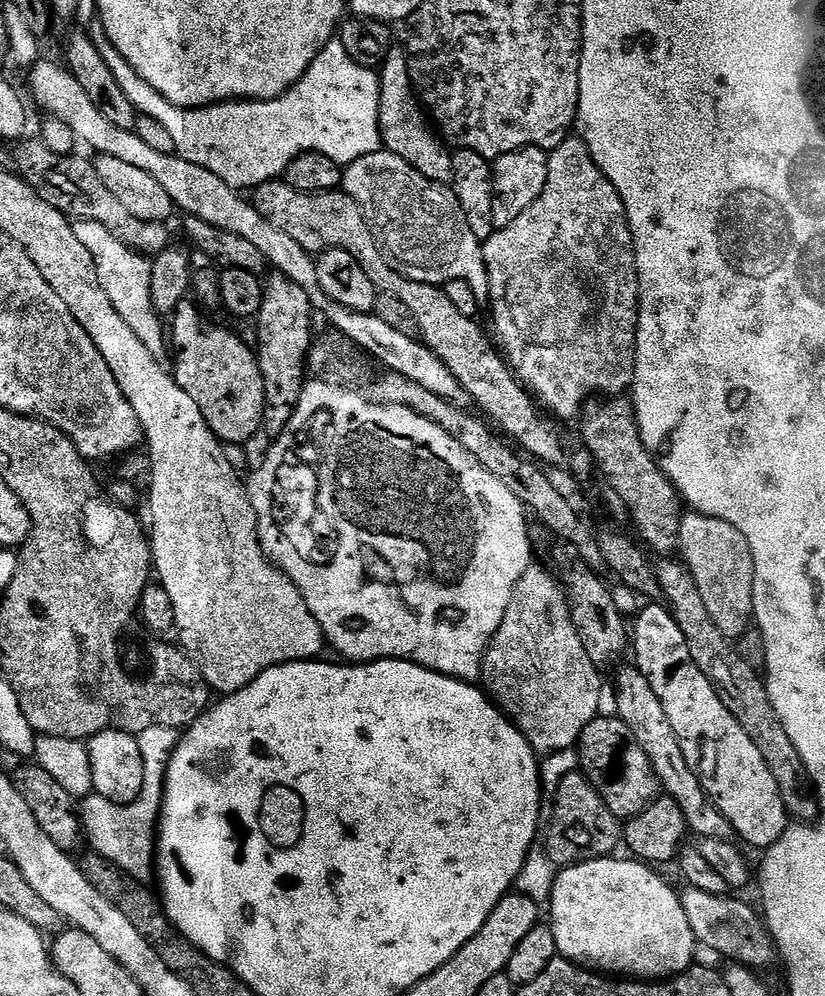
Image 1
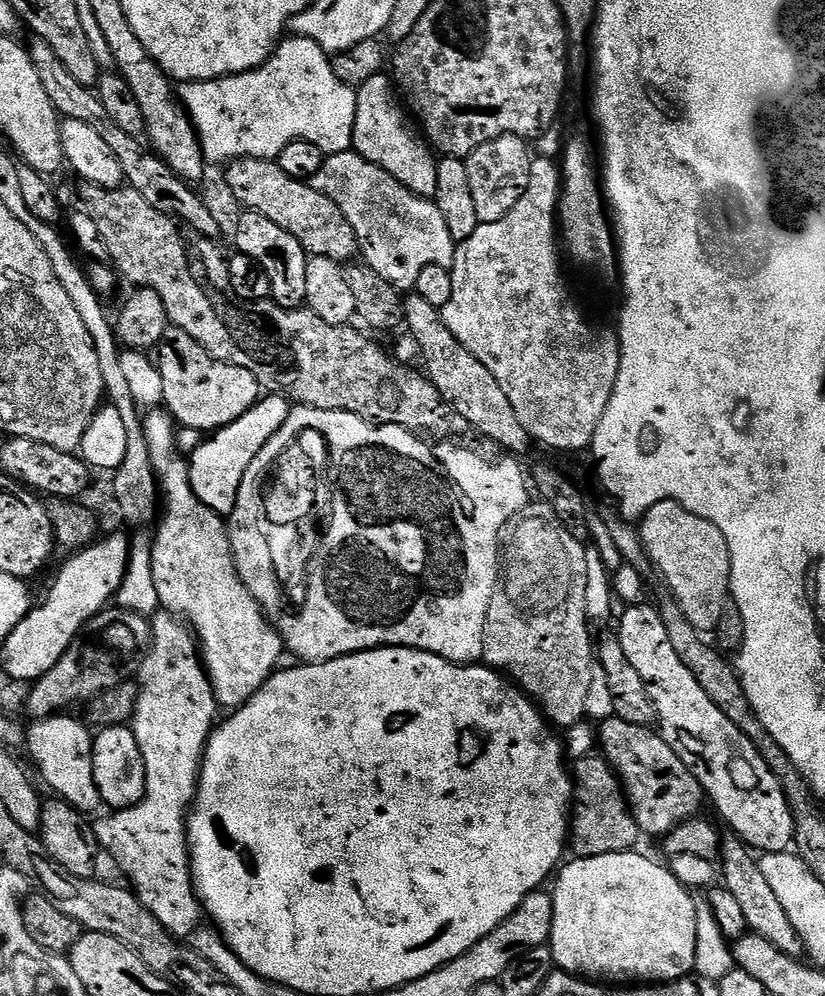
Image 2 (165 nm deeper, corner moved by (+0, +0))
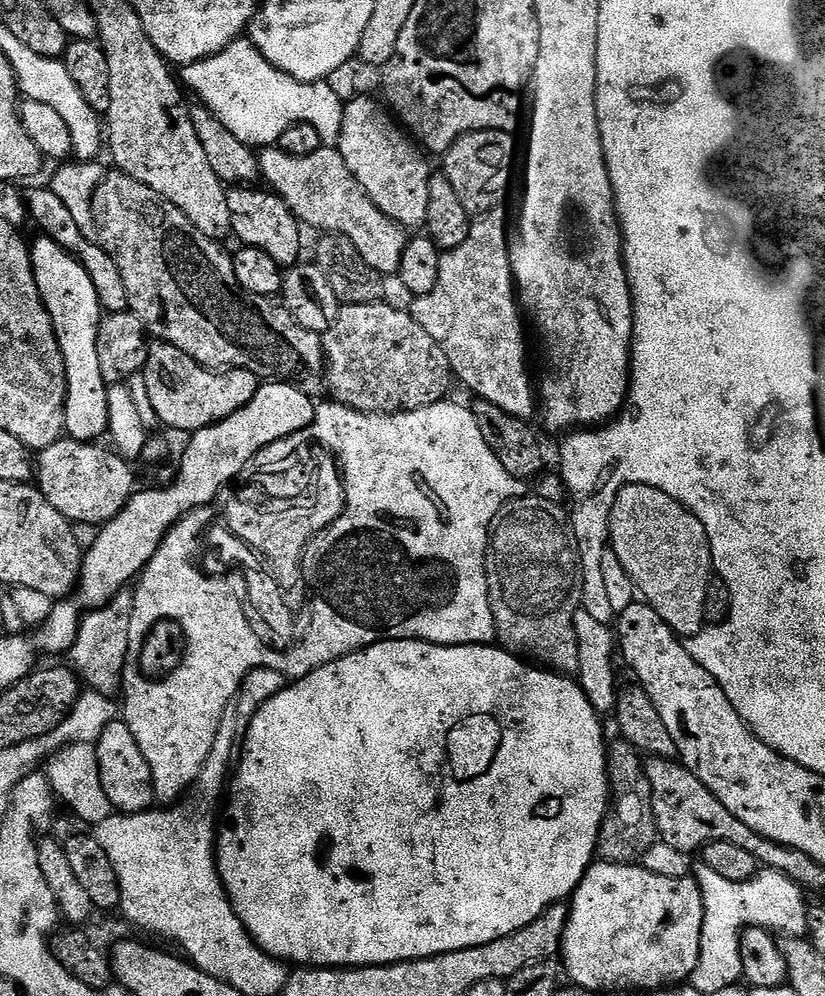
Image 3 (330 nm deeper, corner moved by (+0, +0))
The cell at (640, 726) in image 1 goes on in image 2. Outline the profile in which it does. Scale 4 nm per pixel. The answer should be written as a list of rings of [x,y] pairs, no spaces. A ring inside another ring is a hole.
[[[728,834],[721,839],[718,872],[722,877],[723,888],[730,890],[730,894],[734,894],[734,898],[740,903],[742,914],[746,914],[748,927],[753,933],[766,938],[788,956],[800,958],[805,955],[804,940],[795,929],[786,910],[782,908],[782,902],[778,902],[778,894],[774,894],[766,874],[762,874],[757,853],[739,836]]]

